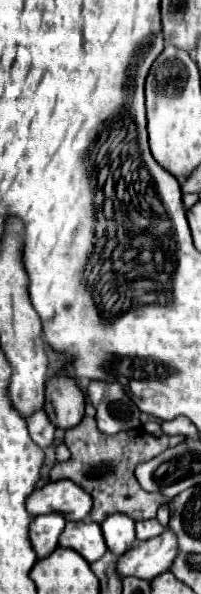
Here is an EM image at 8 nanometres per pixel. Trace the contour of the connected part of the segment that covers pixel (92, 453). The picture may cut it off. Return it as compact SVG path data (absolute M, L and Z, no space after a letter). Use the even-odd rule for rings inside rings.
M83 416L83 420L69 428L65 432L65 444L71 450L71 458L67 462L55 462L55 466L49 472L51 480L71 480L77 486L81 486L87 494L93 498L93 508L89 512L89 520L101 524L109 514L127 514L129 518L137 520L147 520L155 518L157 508L165 502L165 496L159 492L145 492L137 478L135 478L135 468L139 462L145 462L163 450L177 446L183 438L181 436L161 436L155 438L145 430L129 430L125 434L105 434L97 428L95 418Z

